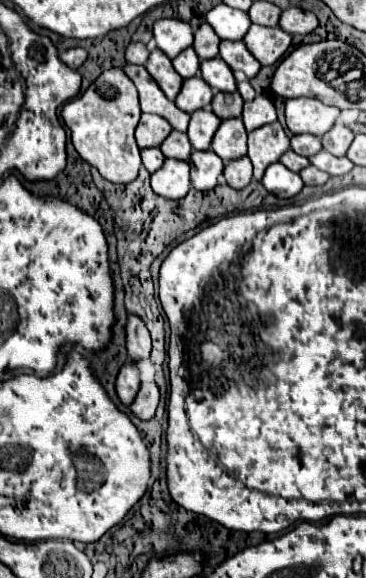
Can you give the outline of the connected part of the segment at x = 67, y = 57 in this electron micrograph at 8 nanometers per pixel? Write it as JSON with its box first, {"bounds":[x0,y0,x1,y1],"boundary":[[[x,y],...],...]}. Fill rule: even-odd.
{"bounds":[59,48,87,70],"boundary":[[[71,48],[71,50],[65,50],[59,54],[61,56],[61,62],[67,64],[69,68],[77,70],[85,60],[87,60],[87,52],[83,48]]]}

